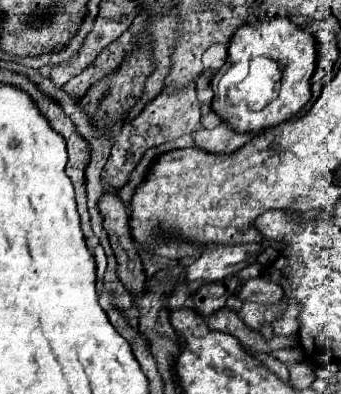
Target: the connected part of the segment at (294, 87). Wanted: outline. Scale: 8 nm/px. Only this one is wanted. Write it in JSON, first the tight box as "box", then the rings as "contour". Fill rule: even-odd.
{"box":[213,16,319,134],"contour":[[[275,16],[275,18],[265,18],[263,22],[255,22],[255,24],[245,24],[243,28],[239,28],[235,32],[235,36],[231,38],[229,42],[229,48],[227,48],[229,56],[227,56],[227,62],[225,66],[219,70],[219,74],[213,78],[213,88],[217,86],[221,74],[225,74],[225,70],[235,64],[235,62],[241,62],[241,60],[251,60],[255,56],[267,56],[271,60],[277,60],[279,66],[281,66],[281,92],[279,92],[279,98],[273,100],[271,104],[267,104],[263,110],[259,112],[249,112],[247,118],[233,118],[231,120],[225,120],[231,128],[235,128],[237,132],[255,132],[255,134],[261,134],[265,128],[271,128],[271,126],[277,126],[281,124],[283,120],[289,120],[293,118],[311,98],[311,76],[315,72],[315,60],[317,60],[317,54],[319,54],[319,48],[315,44],[315,38],[305,32],[303,28],[291,24],[289,18],[283,18],[283,16]]]}

